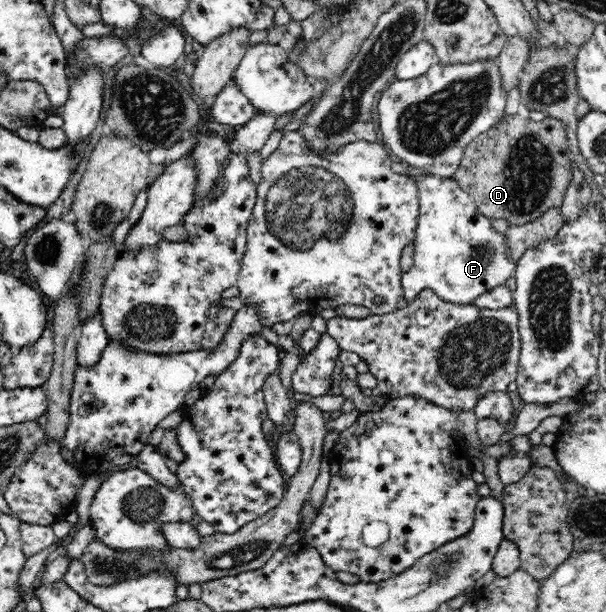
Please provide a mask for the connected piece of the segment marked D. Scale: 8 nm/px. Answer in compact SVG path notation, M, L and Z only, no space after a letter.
M506 114L492 128L487 129L466 147L460 167L453 176L488 218L507 219L512 226L534 222L547 209L561 206L572 183L570 141L566 140L567 126L558 118L548 116L535 121L519 114Z

